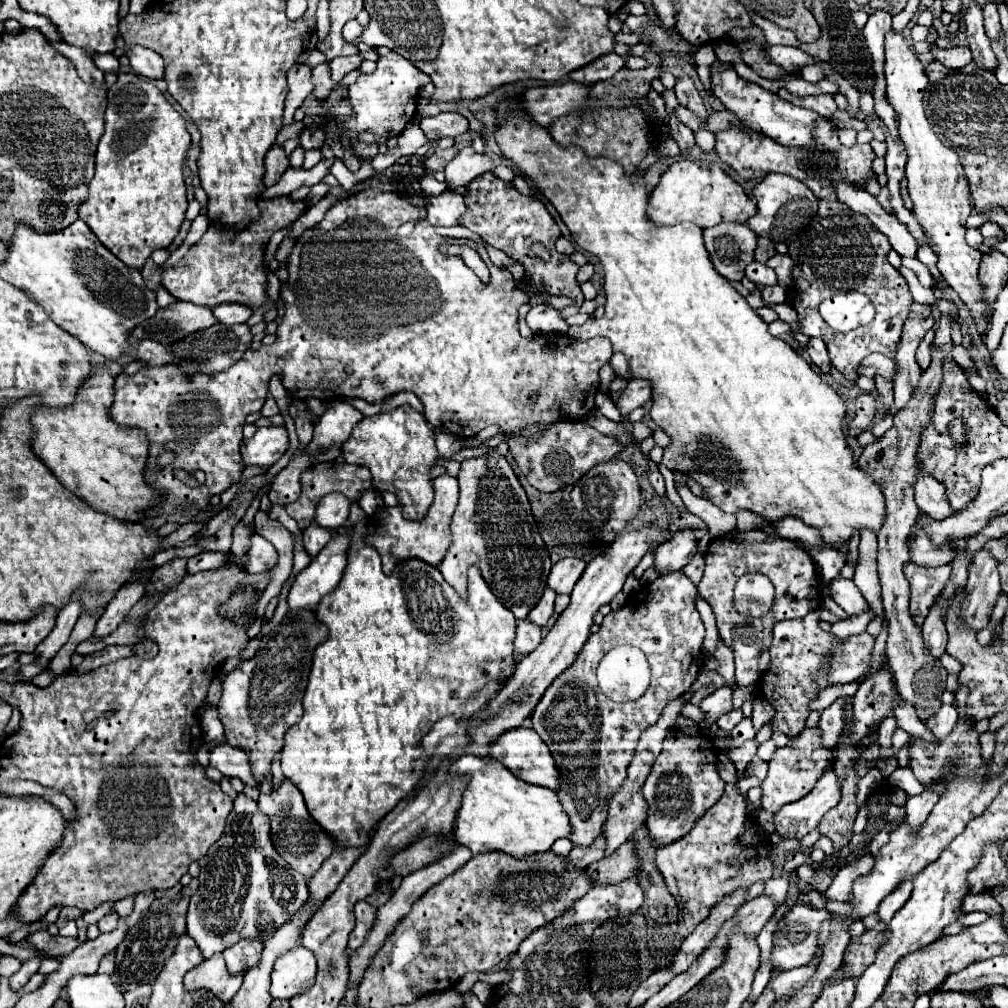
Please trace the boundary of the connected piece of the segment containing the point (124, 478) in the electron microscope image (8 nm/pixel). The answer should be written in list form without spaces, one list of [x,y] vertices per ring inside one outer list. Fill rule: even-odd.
[[[96,366],[92,376],[82,384],[82,388],[76,394],[76,402],[70,408],[34,408],[32,424],[34,424],[34,454],[40,456],[46,464],[50,464],[50,470],[54,476],[80,500],[84,500],[90,508],[96,512],[104,512],[112,518],[120,518],[124,522],[140,522],[146,518],[144,510],[152,508],[152,504],[158,504],[162,498],[150,484],[144,480],[144,470],[148,462],[148,436],[142,430],[118,426],[112,416],[110,408],[114,404],[114,378],[110,376],[108,368]]]

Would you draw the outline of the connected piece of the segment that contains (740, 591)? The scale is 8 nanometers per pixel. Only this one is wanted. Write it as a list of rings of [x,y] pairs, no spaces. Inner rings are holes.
[[[744,574],[736,582],[734,590],[734,608],[746,616],[764,616],[774,602],[774,586],[772,582],[760,574]]]

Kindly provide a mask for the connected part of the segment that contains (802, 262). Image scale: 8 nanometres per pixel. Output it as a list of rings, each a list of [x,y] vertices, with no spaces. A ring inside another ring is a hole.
[[[820,200],[818,212],[812,218],[810,226],[806,226],[796,242],[788,246],[788,256],[794,260],[792,292],[796,292],[790,304],[796,310],[800,332],[806,336],[822,338],[830,352],[832,366],[840,370],[848,380],[858,378],[856,368],[860,366],[860,360],[864,360],[872,352],[894,358],[902,334],[902,324],[910,312],[912,294],[908,290],[908,284],[902,274],[886,260],[890,248],[892,246],[888,244],[888,238],[880,234],[866,216],[854,214],[846,204],[838,200]],[[848,290],[864,292],[876,306],[876,318],[864,328],[840,334],[820,318],[818,304],[828,296]]]

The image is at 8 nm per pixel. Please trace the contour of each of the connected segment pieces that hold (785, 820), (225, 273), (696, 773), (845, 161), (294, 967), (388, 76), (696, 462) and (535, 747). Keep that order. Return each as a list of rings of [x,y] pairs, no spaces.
[[[828,770],[814,786],[814,790],[798,802],[786,804],[776,812],[774,826],[782,838],[802,840],[810,830],[818,828],[822,816],[840,802],[840,778]]]
[[[274,196],[270,200],[262,198],[258,204],[268,204],[268,208],[264,208],[260,220],[252,222],[246,230],[234,234],[232,230],[218,232],[218,228],[212,226],[200,242],[190,246],[188,256],[164,270],[164,288],[172,292],[174,298],[198,306],[214,308],[222,302],[238,302],[250,306],[252,310],[258,310],[264,302],[266,286],[266,276],[262,268],[264,248],[276,230],[290,226],[308,210],[308,204],[304,200],[294,202],[290,200],[290,196]]]
[[[676,730],[674,736],[664,740],[664,748],[656,758],[650,776],[646,778],[642,794],[648,802],[646,828],[654,848],[662,848],[686,836],[696,824],[696,820],[700,820],[704,812],[720,800],[724,792],[724,780],[718,776],[714,752],[704,752],[696,746],[698,744],[692,736],[686,736],[682,730]]]
[[[826,118],[816,122],[812,130],[812,138],[816,140],[814,148],[788,148],[754,130],[744,132],[738,126],[732,126],[728,130],[716,132],[716,152],[720,160],[726,166],[730,166],[742,180],[758,180],[758,178],[764,178],[766,174],[778,172],[778,174],[794,176],[802,182],[810,182],[810,184],[822,182],[826,186],[832,186],[834,182],[848,182],[858,188],[866,186],[868,178],[874,174],[872,162],[876,158],[870,144],[856,144],[852,148],[842,146],[838,140],[837,129],[833,129],[832,122]]]
[[[298,946],[276,958],[272,970],[270,996],[274,1000],[290,1000],[292,996],[308,990],[316,976],[316,960],[312,952]]]
[[[392,50],[386,56],[378,58],[378,66],[372,74],[360,74],[360,78],[349,88],[350,104],[358,104],[358,116],[338,124],[340,130],[342,130],[342,126],[348,126],[348,138],[358,156],[363,156],[366,161],[370,161],[379,152],[374,144],[357,144],[359,142],[357,136],[360,132],[370,130],[378,136],[390,138],[390,136],[398,136],[404,130],[404,126],[416,114],[416,96],[418,96],[420,88],[428,82],[430,82],[430,78],[424,72],[414,68],[410,64],[410,60],[406,60],[404,56],[400,56]]]
[[[514,92],[508,94],[504,100],[500,100],[496,104],[496,120],[498,120],[498,130],[496,130],[494,136],[496,136],[496,142],[498,142],[500,150],[504,152],[504,156],[508,160],[512,160],[522,174],[526,174],[528,178],[534,180],[536,188],[552,202],[552,206],[562,216],[562,220],[568,226],[574,242],[582,250],[598,256],[598,260],[604,268],[604,292],[606,292],[606,312],[604,312],[604,316],[588,318],[580,328],[570,328],[568,336],[578,338],[578,340],[580,338],[586,340],[586,338],[594,338],[594,336],[606,336],[612,342],[614,352],[622,352],[628,358],[632,378],[646,378],[646,380],[652,382],[654,394],[652,394],[650,416],[670,436],[670,446],[664,450],[664,456],[662,456],[660,464],[664,464],[672,472],[682,472],[682,474],[694,478],[700,486],[704,486],[704,490],[710,496],[712,504],[716,504],[724,512],[734,514],[734,512],[740,512],[740,510],[748,510],[748,512],[754,512],[754,514],[762,516],[768,522],[776,522],[776,520],[782,520],[786,516],[796,516],[804,524],[820,530],[820,538],[824,540],[824,544],[838,550],[838,552],[842,552],[844,556],[848,556],[848,544],[850,544],[854,532],[860,534],[864,528],[872,530],[872,532],[878,532],[880,526],[884,524],[884,516],[886,516],[886,512],[884,512],[886,502],[884,502],[884,496],[882,496],[882,486],[878,482],[874,482],[874,478],[868,472],[860,470],[860,466],[856,464],[854,452],[846,442],[842,422],[844,422],[844,416],[846,416],[848,408],[846,408],[844,400],[784,340],[774,338],[768,332],[766,322],[760,316],[756,316],[754,308],[750,308],[748,302],[730,286],[730,282],[726,282],[712,268],[710,256],[704,248],[702,230],[692,222],[684,222],[684,224],[676,224],[676,226],[664,226],[664,228],[652,226],[652,222],[648,222],[648,218],[646,218],[648,192],[646,192],[646,186],[644,186],[644,178],[640,178],[636,184],[632,184],[632,176],[626,176],[624,170],[620,168],[620,164],[616,164],[616,160],[586,158],[582,154],[582,150],[578,150],[576,146],[570,146],[570,148],[556,146],[556,142],[550,138],[548,130],[540,128],[534,122],[528,122],[528,116],[520,108],[520,100],[516,98]]]
[[[516,728],[512,732],[502,734],[492,744],[492,756],[498,762],[502,762],[508,770],[512,770],[520,780],[526,780],[528,784],[544,786],[544,788],[550,788],[550,790],[558,790],[560,788],[558,766],[554,764],[554,758],[548,752],[548,746],[540,740],[540,736],[532,728]]]

